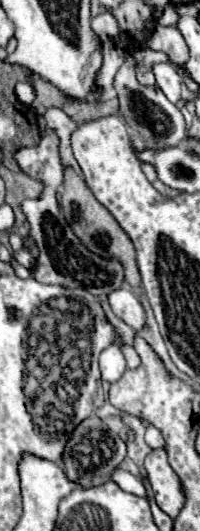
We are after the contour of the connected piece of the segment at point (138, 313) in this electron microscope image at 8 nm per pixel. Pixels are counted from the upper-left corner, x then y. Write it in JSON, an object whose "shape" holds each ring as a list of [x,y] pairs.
{"shape":[[[118,289],[118,291],[110,293],[108,299],[110,299],[110,305],[112,305],[112,311],[120,319],[124,319],[132,329],[140,331],[140,329],[146,327],[146,323],[148,323],[146,309],[134,293],[130,293],[128,289]]]}

